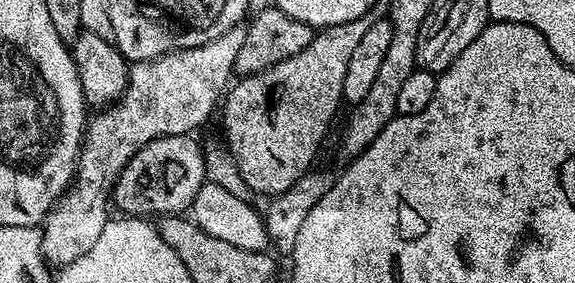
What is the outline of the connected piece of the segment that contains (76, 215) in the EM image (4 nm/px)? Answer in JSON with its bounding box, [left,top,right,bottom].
[42,23,246,266]

